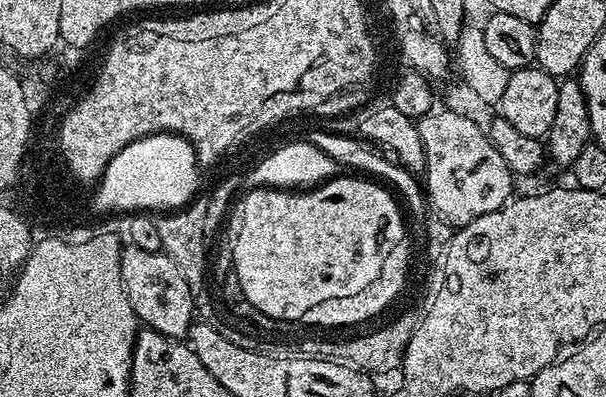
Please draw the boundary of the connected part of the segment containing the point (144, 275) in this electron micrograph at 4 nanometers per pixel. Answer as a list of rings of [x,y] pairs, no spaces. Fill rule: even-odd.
[[[126,246],[122,250],[120,270],[128,302],[132,302],[132,310],[145,327],[175,338],[185,337],[189,333],[191,324],[196,320],[196,293],[188,286],[188,282],[184,282],[184,274],[180,274],[180,266],[176,266],[176,262],[172,262],[172,258],[168,258],[163,251],[149,252]]]

